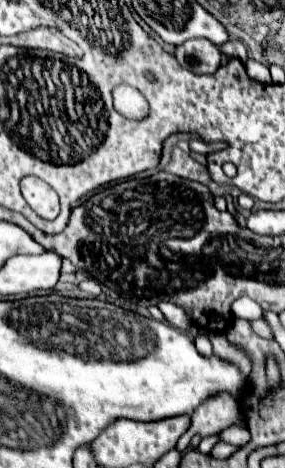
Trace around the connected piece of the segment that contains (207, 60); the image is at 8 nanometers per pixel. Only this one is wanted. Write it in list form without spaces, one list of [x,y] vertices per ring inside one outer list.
[[[195,38],[195,40],[187,40],[185,44],[177,46],[173,56],[183,68],[195,74],[207,74],[219,68],[223,52],[225,52],[223,46],[215,46],[203,38]]]

